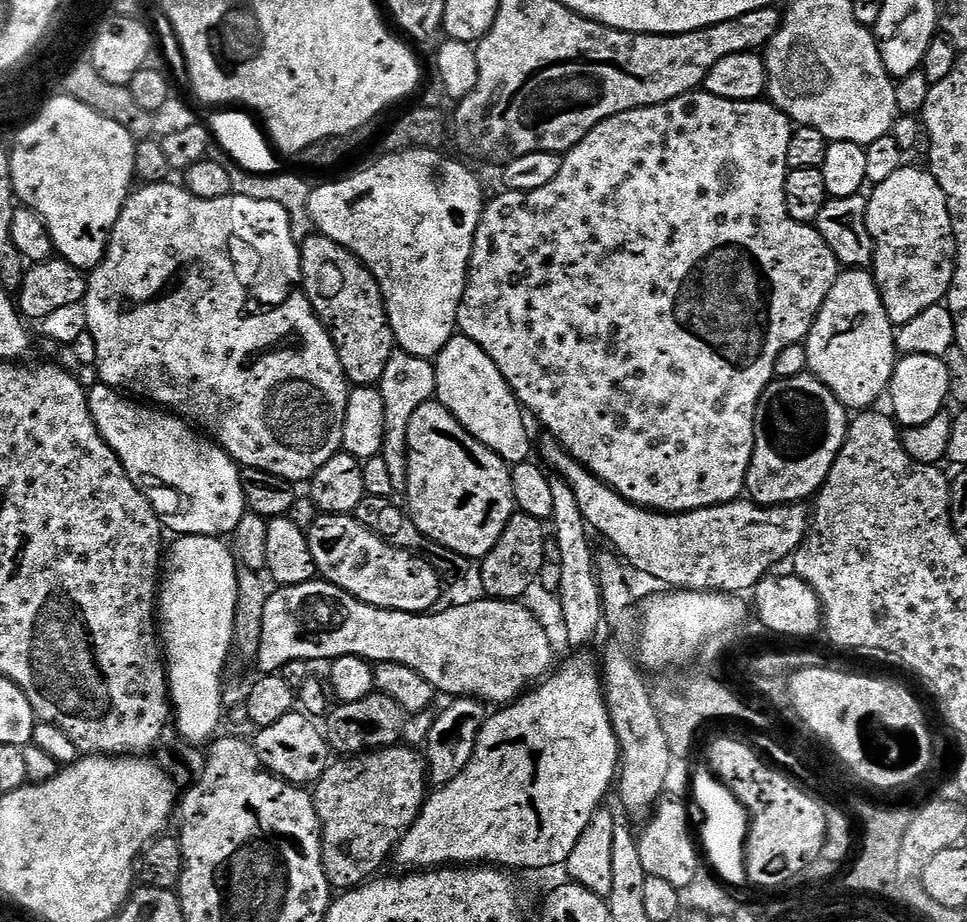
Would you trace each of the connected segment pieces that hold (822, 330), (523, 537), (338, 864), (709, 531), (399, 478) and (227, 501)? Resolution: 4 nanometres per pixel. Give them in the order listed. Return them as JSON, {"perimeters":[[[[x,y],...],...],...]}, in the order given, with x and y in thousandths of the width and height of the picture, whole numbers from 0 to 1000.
{"perimeters":[[[[878,291],[865,300],[854,328],[844,342],[844,348],[836,359],[836,403],[845,408],[867,432],[867,436],[878,445],[898,445],[910,428],[919,424],[922,407],[927,400],[929,383],[927,380],[928,357],[916,341],[914,325],[910,322],[910,311],[906,309],[905,298],[892,291]]],[[[540,554],[529,556],[527,566],[523,566],[523,575],[519,575],[519,584],[507,597],[507,601],[498,604],[494,612],[496,633],[501,637],[499,645],[510,651],[537,652],[538,646],[546,642],[546,637],[555,632],[555,625],[560,617],[562,592],[565,585],[564,565],[552,562]]],[[[421,809],[378,815],[375,819],[365,819],[363,822],[352,822],[347,825],[340,828],[327,847],[323,869],[327,871],[331,906],[335,908],[335,943],[340,960],[344,964],[352,963],[347,965],[363,965],[384,956],[392,947],[389,945],[403,933],[410,923],[410,916],[432,887],[445,859],[445,847],[435,817]]],[[[563,475],[563,478],[560,478],[559,482],[556,482],[556,495],[557,490],[559,495],[557,498],[562,500],[562,502],[566,504],[566,507],[570,509],[570,511],[574,513],[578,520],[585,522],[589,527],[589,531],[594,534],[594,540],[598,543],[598,553],[602,553],[602,562],[604,563],[605,568],[608,569],[609,574],[611,574],[615,580],[617,577],[623,585],[630,586],[630,588],[634,590],[630,591],[632,591],[637,602],[645,608],[646,613],[648,613],[650,617],[657,618],[657,616],[659,616],[664,624],[671,625],[674,629],[684,629],[684,631],[687,632],[684,634],[690,636],[695,640],[706,640],[708,642],[756,642],[758,644],[777,643],[779,639],[781,639],[783,631],[789,629],[791,625],[795,624],[795,621],[801,617],[798,616],[801,612],[809,611],[811,606],[812,611],[812,608],[814,608],[816,604],[822,600],[823,595],[826,594],[827,589],[830,588],[834,584],[834,579],[836,578],[838,555],[837,552],[831,552],[832,548],[830,546],[791,549],[789,547],[783,547],[777,541],[766,540],[758,542],[756,547],[746,547],[738,551],[723,551],[717,555],[679,555],[672,551],[665,551],[659,547],[654,547],[647,540],[643,540],[643,536],[639,536],[635,533],[635,530],[633,530],[633,528],[631,528],[631,526],[629,526],[625,521],[620,521],[617,516],[615,516],[610,509],[603,508],[602,504],[598,502],[598,500],[596,500],[596,498],[594,498],[576,477]]],[[[406,381],[403,393],[399,393],[399,401],[395,406],[391,418],[395,427],[395,441],[399,445],[399,471],[397,472],[397,489],[395,491],[400,508],[403,510],[403,520],[407,522],[407,535],[418,536],[422,533],[422,467],[424,453],[431,447],[432,440],[448,433],[451,428],[451,396],[446,389],[429,386],[423,382]]],[[[96,416],[96,421],[90,422],[93,449],[105,475],[116,485],[118,492],[122,492],[134,523],[139,523],[141,530],[153,541],[155,549],[165,561],[166,569],[173,576],[175,573],[182,581],[239,582],[240,576],[246,570],[254,554],[248,522],[249,504],[226,482],[214,472],[208,471],[202,463],[195,462],[187,452],[157,440],[150,440],[115,421],[113,416]]]]}

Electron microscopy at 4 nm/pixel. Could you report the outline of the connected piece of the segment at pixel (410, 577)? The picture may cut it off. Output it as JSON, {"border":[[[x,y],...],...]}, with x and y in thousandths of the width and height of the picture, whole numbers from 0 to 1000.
{"border":[[[332,557],[325,570],[316,576],[328,621],[339,632],[360,642],[367,651],[388,659],[435,666],[448,663],[456,654],[457,630],[449,617],[441,614],[441,610],[431,603],[412,597],[377,575],[363,559]]]}

